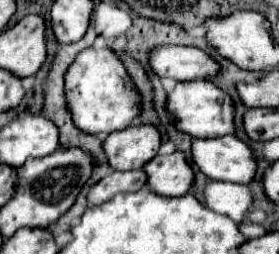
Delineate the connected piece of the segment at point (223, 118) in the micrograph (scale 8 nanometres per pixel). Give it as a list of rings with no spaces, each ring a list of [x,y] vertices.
[[[206,79],[176,83],[168,91],[168,113],[174,115],[174,123],[178,129],[190,133],[196,139],[214,139],[236,133],[234,101],[230,99],[228,93],[224,93],[220,87],[216,87],[212,81]]]

